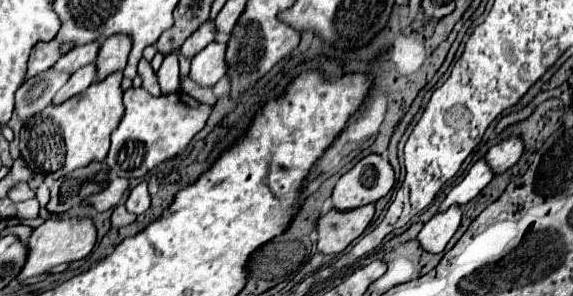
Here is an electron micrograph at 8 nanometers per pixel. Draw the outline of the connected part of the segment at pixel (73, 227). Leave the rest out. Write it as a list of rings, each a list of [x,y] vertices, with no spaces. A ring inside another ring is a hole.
[[[73,214],[73,216],[63,216],[63,218],[43,222],[41,226],[35,228],[35,232],[29,238],[29,258],[27,258],[27,264],[23,266],[23,272],[19,274],[17,280],[39,276],[59,264],[67,264],[67,262],[75,262],[75,260],[85,258],[93,250],[95,238],[97,238],[95,224],[91,218],[85,218],[85,216]]]

